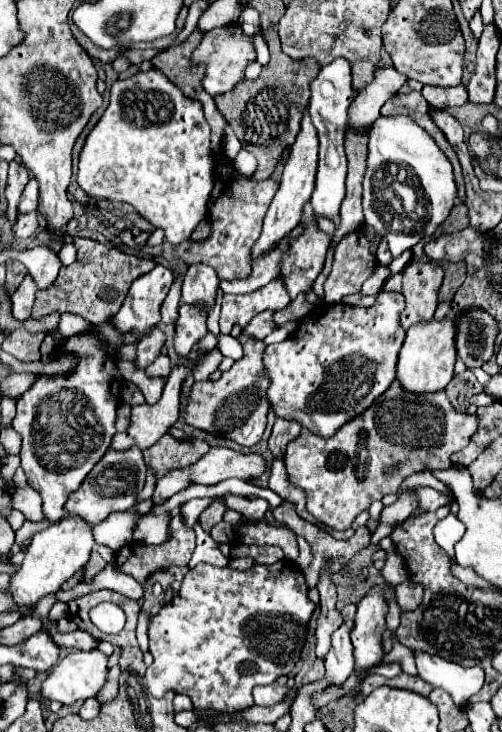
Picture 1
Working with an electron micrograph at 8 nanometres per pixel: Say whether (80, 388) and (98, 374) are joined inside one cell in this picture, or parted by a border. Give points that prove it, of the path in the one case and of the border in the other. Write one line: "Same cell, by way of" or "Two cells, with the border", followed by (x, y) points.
Same cell, by way of (86, 378)

